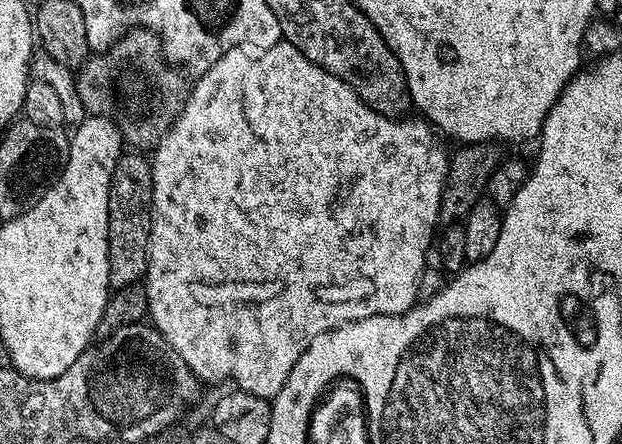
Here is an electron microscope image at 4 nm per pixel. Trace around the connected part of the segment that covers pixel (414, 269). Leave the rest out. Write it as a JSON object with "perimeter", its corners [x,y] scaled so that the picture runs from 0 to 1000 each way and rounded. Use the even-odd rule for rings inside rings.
{"perimeter":[[[453,90],[431,113],[418,113],[413,131],[392,117],[386,108],[363,117],[363,126],[314,178],[283,277],[248,331],[241,356],[244,511],[238,543],[238,615],[228,628],[228,646],[238,669],[236,714],[243,732],[283,786],[323,863],[375,860],[371,867],[378,876],[436,901],[453,865],[460,865],[466,829],[479,820],[479,802],[492,793],[505,757],[595,712],[650,707],[670,687],[672,640],[686,592],[682,588],[688,581],[688,561],[696,561],[707,482],[711,491],[723,347],[707,322],[709,304],[686,273],[664,261],[622,266],[601,252],[563,189],[492,135],[492,126],[465,95]]]}

